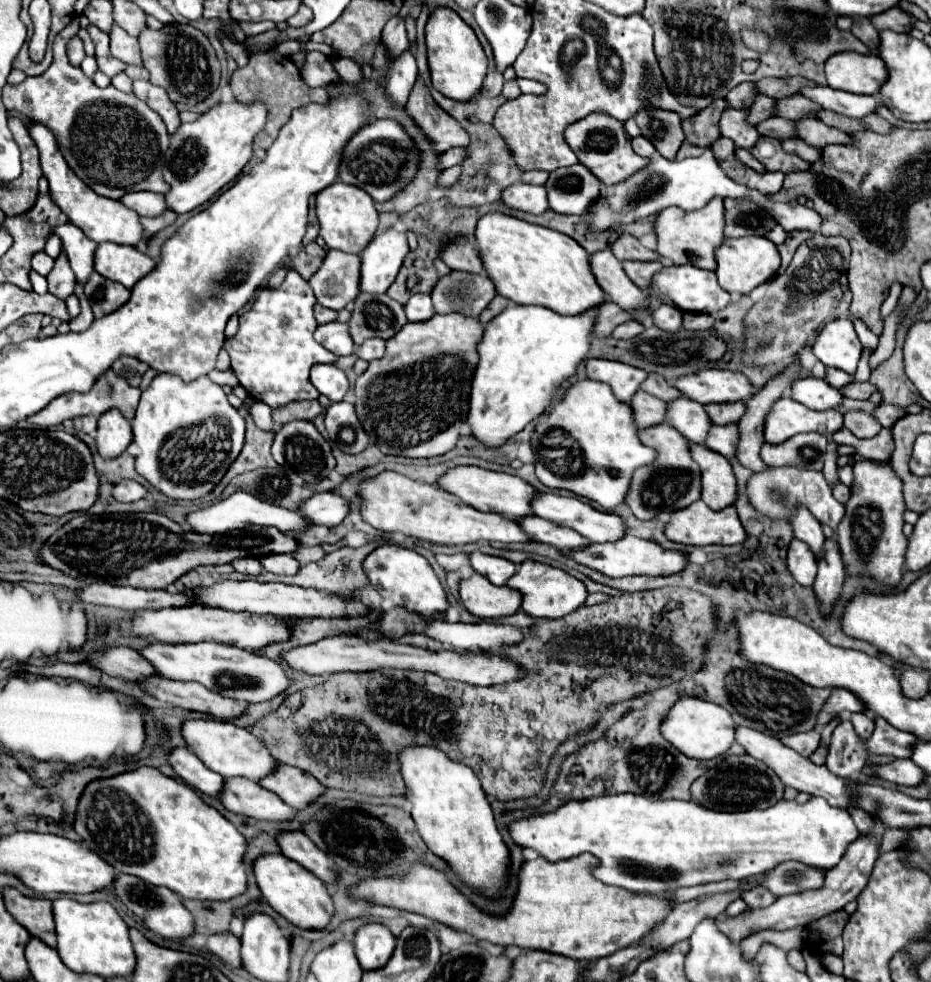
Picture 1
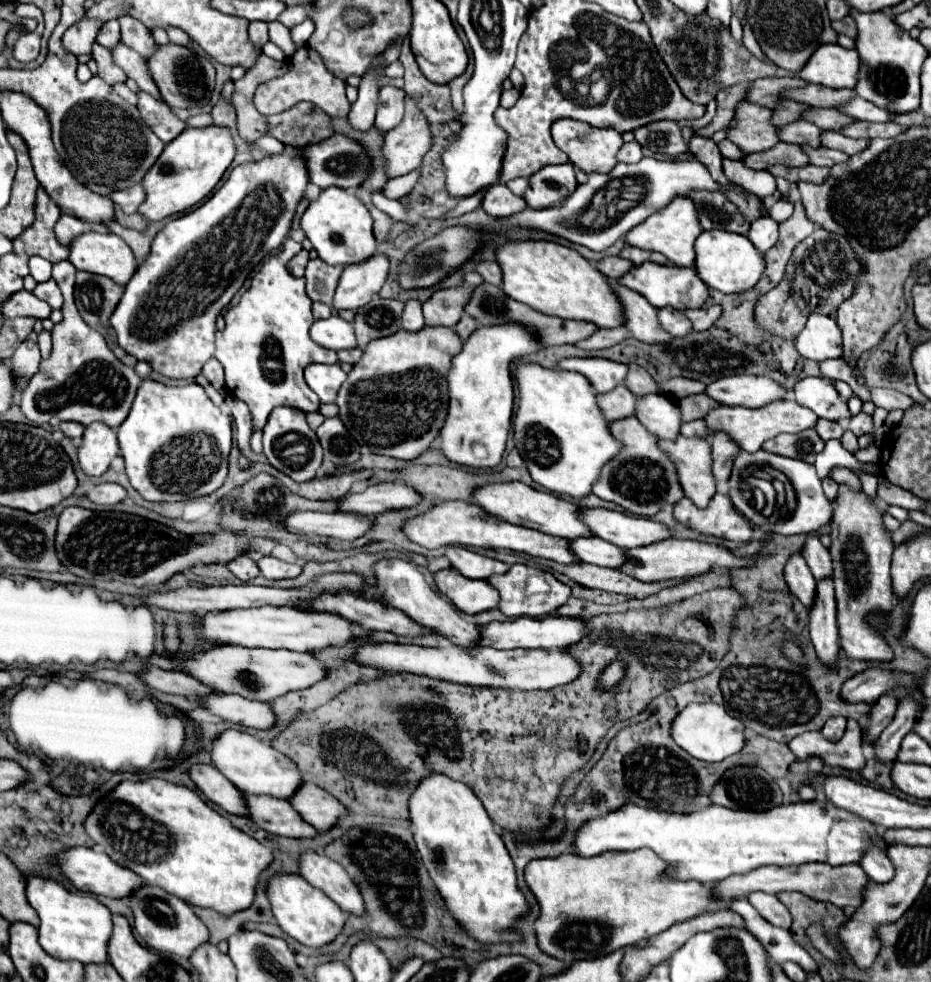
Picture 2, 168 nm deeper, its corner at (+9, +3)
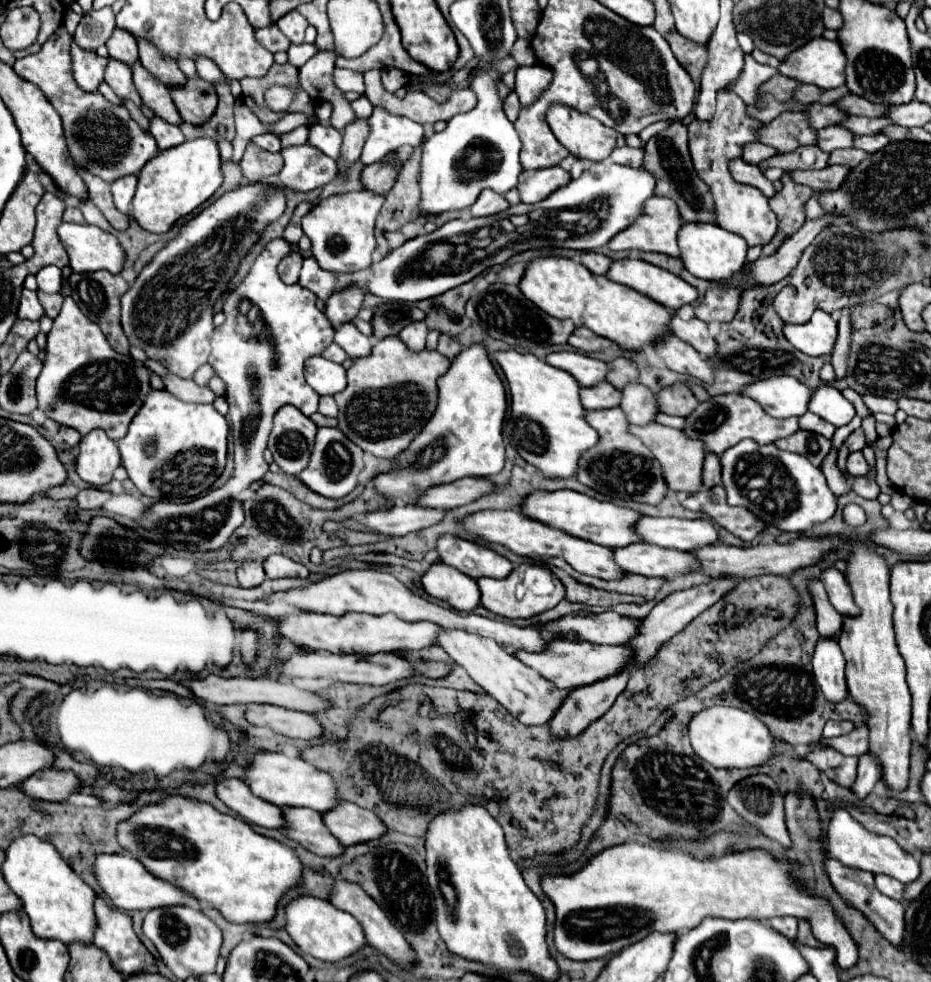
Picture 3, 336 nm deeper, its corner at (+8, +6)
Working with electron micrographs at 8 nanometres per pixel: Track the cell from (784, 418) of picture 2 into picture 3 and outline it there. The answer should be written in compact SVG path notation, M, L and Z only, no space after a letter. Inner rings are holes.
M723 394L723 396L713 396L709 400L701 402L693 410L693 414L687 416L687 424L685 424L683 432L689 438L703 440L709 452L723 454L727 448L739 444L745 438L753 438L759 444L769 444L769 442L775 442L777 438L791 436L797 430L799 430L799 418L797 416L777 420L777 418L769 416L755 400L751 400L743 394Z

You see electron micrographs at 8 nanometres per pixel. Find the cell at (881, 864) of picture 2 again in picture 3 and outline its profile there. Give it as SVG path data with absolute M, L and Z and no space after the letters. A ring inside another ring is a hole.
M875 874L875 884L879 888L879 892L883 892L885 896L891 896L893 900L901 900L903 898L903 884L887 874Z

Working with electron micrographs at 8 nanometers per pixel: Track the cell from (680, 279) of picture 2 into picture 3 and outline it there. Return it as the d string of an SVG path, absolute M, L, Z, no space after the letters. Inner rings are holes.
M617 260L613 268L609 268L607 278L641 292L651 300L657 300L669 310L679 310L685 304L693 304L699 296L697 288L677 274L669 274L667 270L643 260Z

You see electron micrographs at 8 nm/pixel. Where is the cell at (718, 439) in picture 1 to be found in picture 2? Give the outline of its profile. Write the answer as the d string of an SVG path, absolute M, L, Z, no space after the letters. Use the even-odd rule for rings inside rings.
M704 421L684 423L680 429L680 435L684 435L684 437L708 437L706 435L706 423Z

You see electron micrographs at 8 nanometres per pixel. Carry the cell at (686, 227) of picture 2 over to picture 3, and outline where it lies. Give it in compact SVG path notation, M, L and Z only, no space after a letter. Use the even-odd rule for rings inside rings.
M653 196L645 202L645 216L641 216L641 220L635 220L635 224L631 224L629 228L625 228L625 232L619 232L617 238L613 238L609 242L611 250L647 250L647 252L663 252L667 256L679 256L679 246L677 246L677 234L683 226L681 214L677 204L671 198L659 198Z

